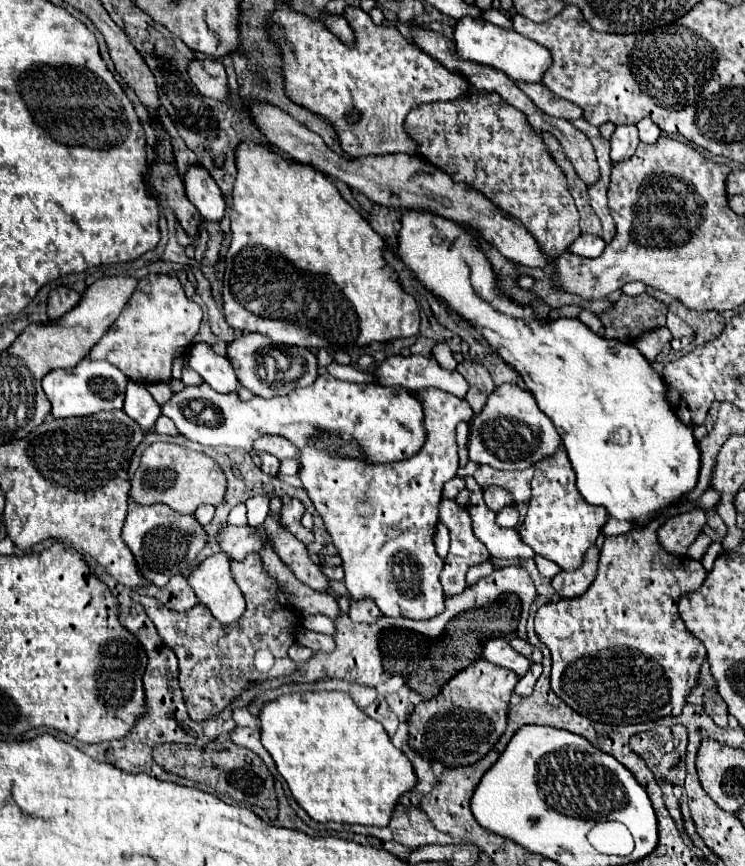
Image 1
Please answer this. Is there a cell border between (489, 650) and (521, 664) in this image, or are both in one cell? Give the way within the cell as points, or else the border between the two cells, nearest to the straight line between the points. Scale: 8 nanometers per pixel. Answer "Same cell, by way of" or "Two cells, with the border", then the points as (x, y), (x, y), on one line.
Same cell, by way of (517, 664)

